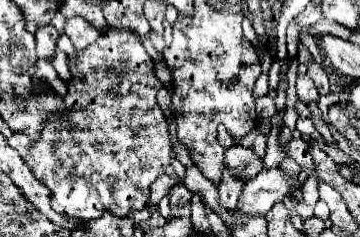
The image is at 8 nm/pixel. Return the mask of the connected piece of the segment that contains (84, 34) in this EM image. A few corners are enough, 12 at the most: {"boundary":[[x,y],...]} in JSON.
{"boundary":[[83,16],[65,24],[65,34],[79,50],[97,38],[99,30]]}

